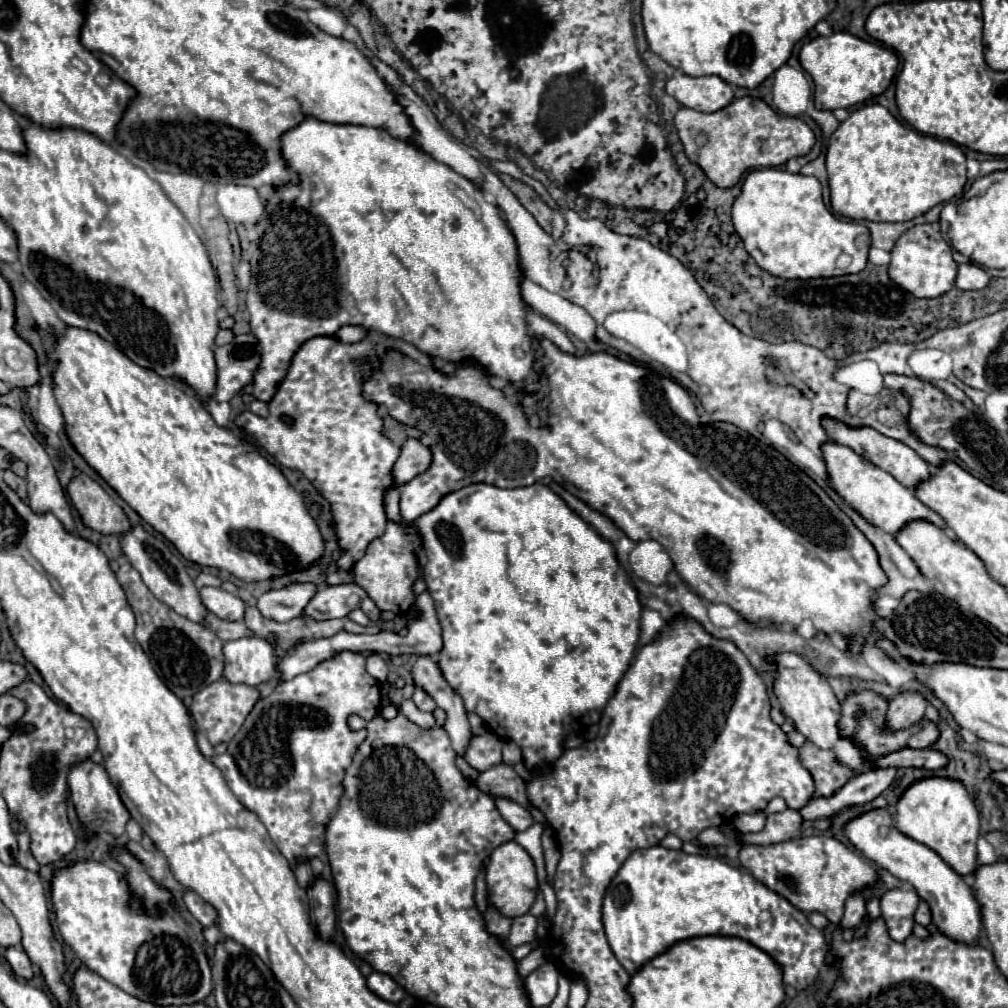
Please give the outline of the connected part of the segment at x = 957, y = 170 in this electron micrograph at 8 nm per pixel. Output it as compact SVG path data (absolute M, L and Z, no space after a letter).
M865 104L851 112L833 132L827 148L827 174L831 190L831 208L851 220L873 220L873 222L903 222L913 220L933 206L951 200L963 192L967 182L965 154L959 146L947 140L925 136L891 116L881 104Z

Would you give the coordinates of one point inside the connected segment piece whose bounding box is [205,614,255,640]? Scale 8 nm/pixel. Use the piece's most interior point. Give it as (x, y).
(227, 630)

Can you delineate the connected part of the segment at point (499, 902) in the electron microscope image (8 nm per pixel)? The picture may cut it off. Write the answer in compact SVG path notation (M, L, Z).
M515 840L503 842L501 846L497 846L491 852L489 864L487 864L487 878L485 880L487 880L491 902L501 910L501 914L505 914L509 918L527 914L531 904L535 902L535 896L537 896L535 862L529 856L529 852L523 846L519 846Z

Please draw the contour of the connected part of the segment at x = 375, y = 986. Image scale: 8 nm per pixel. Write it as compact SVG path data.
M373 972L369 978L367 978L367 986L381 998L385 1000L391 1000L391 1002L399 1002L405 994L403 986L399 986L391 976L387 974L381 974L381 972Z

